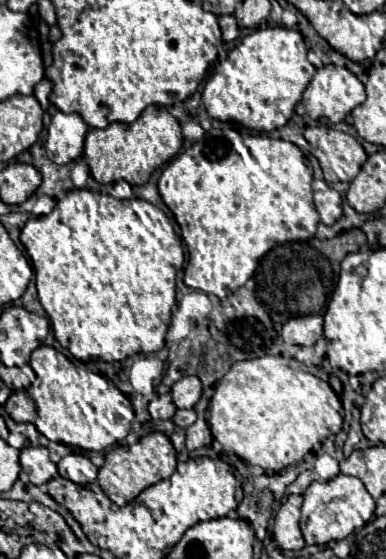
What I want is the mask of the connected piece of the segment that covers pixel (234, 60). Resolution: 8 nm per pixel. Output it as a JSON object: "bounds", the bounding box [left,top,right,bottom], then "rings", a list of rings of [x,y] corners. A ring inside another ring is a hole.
{"bounds":[202,27,316,131],"rings":[[[266,27],[246,35],[227,59],[220,62],[220,69],[214,71],[202,91],[208,115],[256,131],[274,131],[286,125],[316,73],[314,65],[306,59],[306,45],[300,31],[286,27]]]}

